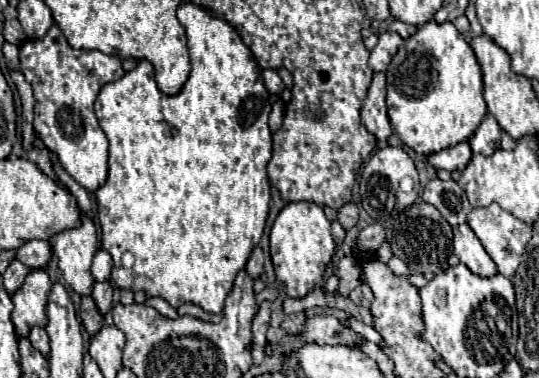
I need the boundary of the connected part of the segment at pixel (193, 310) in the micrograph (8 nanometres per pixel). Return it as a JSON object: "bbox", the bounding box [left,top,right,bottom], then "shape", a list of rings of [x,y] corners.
{"bbox":[177,303,223,323],"shape":[[[191,303],[182,304],[180,307],[178,307],[177,312],[179,316],[184,316],[186,314],[212,323],[218,323],[218,321],[222,319],[222,315],[223,315],[222,313],[218,315],[208,314],[204,312],[202,308],[200,308],[199,306]]]}

